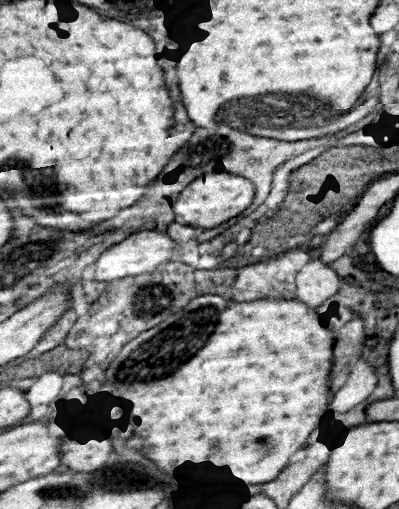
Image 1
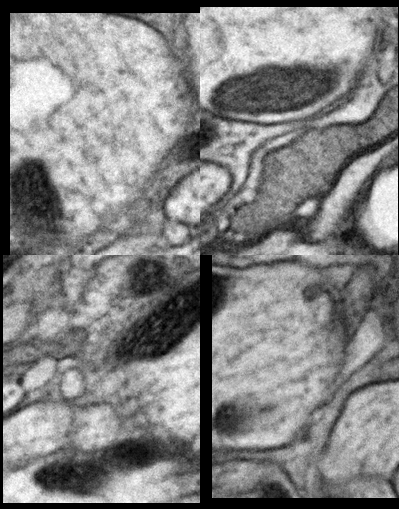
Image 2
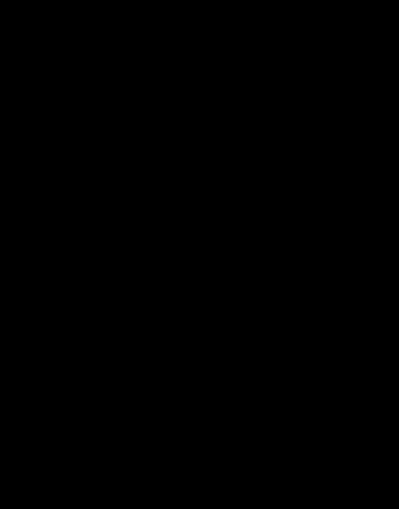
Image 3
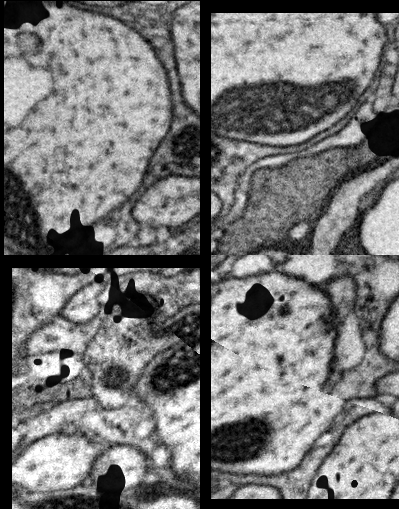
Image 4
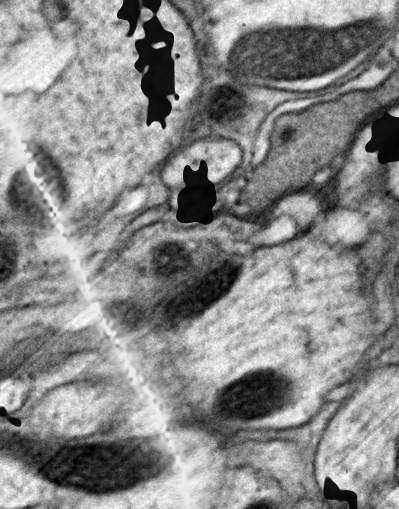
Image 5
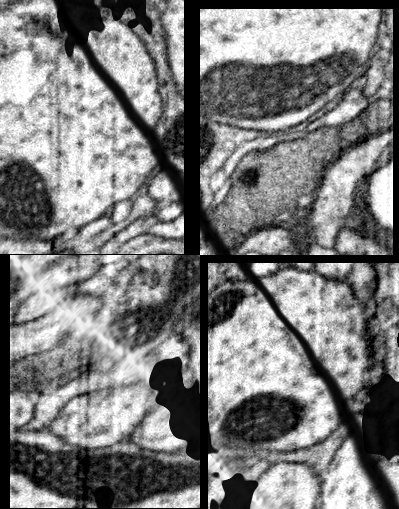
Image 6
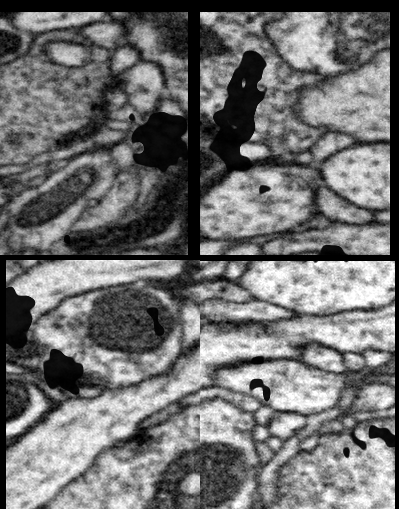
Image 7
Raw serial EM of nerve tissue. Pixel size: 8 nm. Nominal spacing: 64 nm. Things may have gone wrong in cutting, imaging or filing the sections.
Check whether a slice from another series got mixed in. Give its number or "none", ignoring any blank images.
7

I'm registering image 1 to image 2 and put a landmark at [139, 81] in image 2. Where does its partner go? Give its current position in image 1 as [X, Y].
[131, 87]

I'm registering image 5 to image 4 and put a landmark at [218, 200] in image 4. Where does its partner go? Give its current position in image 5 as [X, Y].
[239, 148]

